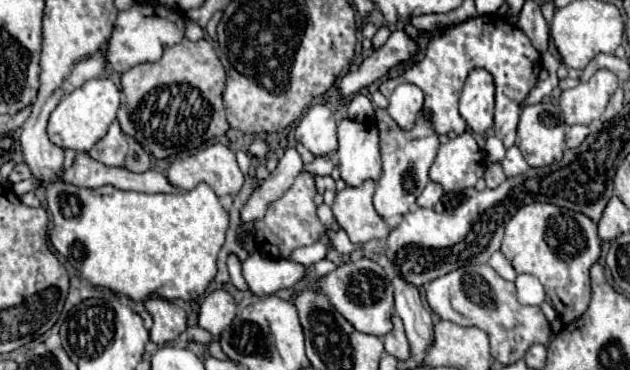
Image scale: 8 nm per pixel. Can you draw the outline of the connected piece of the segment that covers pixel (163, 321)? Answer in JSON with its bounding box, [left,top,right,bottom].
[145,297,187,345]

